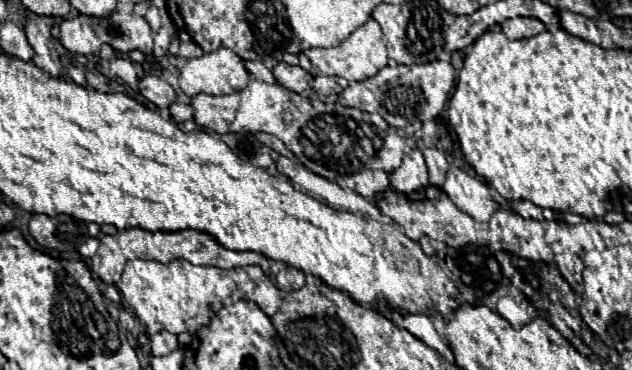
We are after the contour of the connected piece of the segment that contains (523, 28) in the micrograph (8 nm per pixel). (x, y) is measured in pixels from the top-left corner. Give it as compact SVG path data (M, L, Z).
M514 17L514 19L506 19L502 23L502 33L508 39L534 37L534 35L542 33L544 29L546 29L546 25L540 19L534 19L534 17Z

